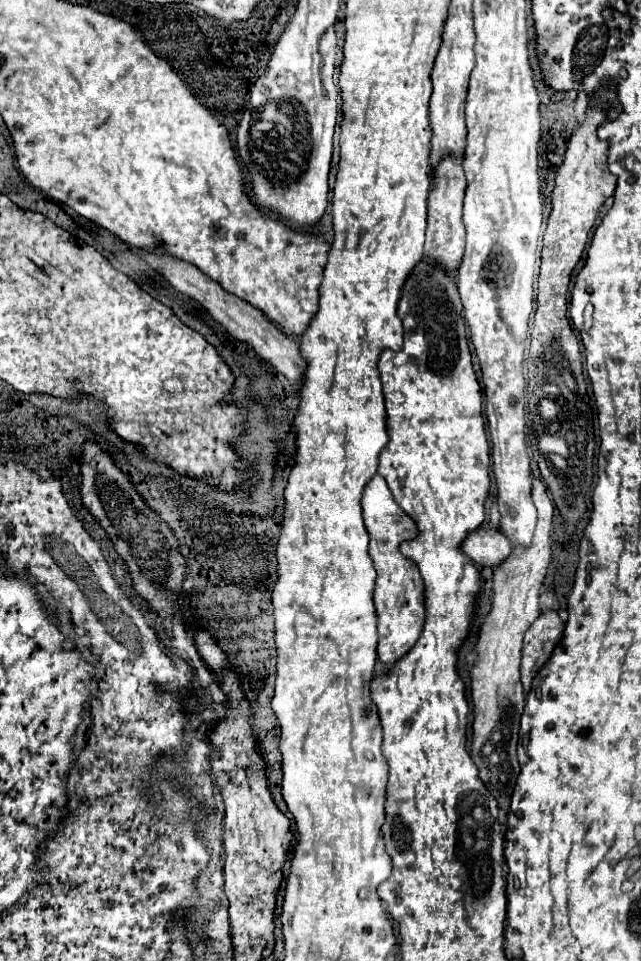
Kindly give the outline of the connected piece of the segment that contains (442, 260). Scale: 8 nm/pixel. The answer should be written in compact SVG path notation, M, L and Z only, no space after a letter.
M445 158L435 172L435 182L433 188L429 192L429 216L427 216L427 242L425 242L425 256L435 258L441 266L445 266L451 274L455 274L455 270L461 264L463 258L463 248L465 248L465 224L461 218L461 210L463 210L463 196L465 196L465 174L461 170L461 162L453 160L453 158Z

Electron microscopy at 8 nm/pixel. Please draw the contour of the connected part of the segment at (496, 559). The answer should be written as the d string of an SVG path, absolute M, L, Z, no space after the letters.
M481 526L479 530L469 532L469 536L461 542L461 550L475 564L497 566L511 554L511 544L499 530Z

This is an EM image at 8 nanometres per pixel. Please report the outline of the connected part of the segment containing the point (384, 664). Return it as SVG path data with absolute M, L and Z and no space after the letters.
M379 474L365 486L363 492L363 520L369 532L369 556L377 570L375 580L375 610L377 610L377 634L379 634L379 660L381 668L389 672L393 664L409 652L421 636L425 624L425 584L417 570L417 564L399 552L401 542L413 540L419 530L415 522L395 502L385 478Z

